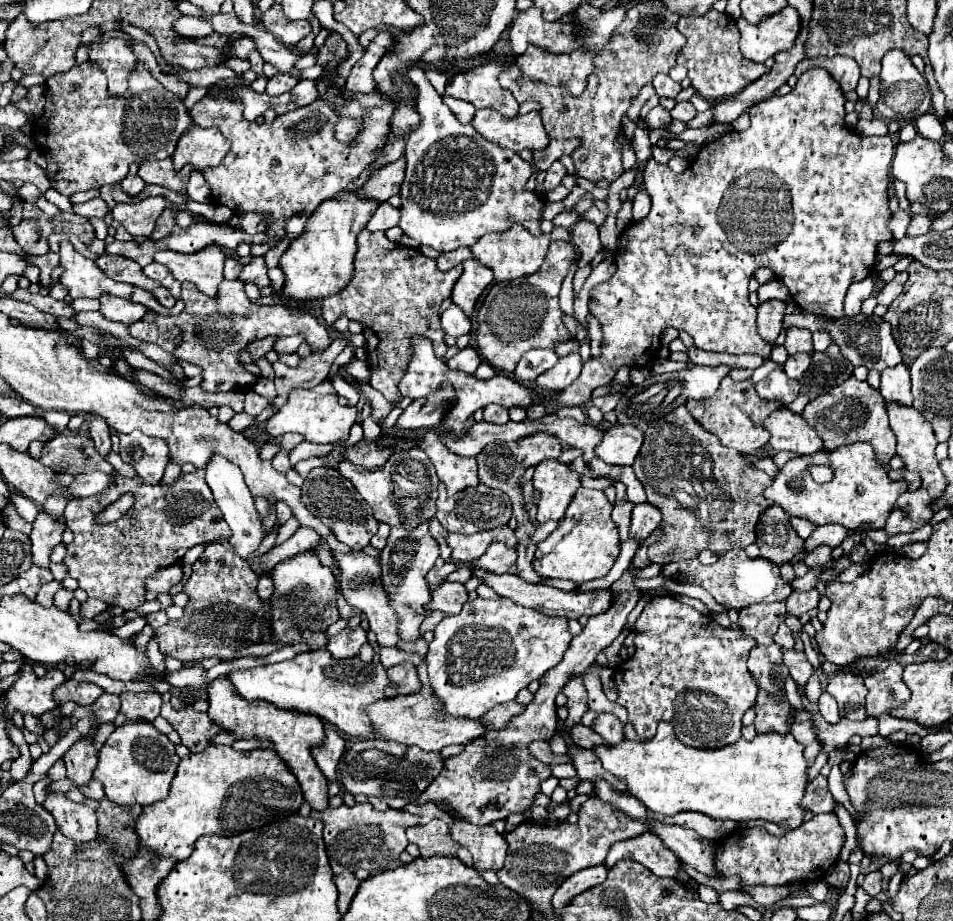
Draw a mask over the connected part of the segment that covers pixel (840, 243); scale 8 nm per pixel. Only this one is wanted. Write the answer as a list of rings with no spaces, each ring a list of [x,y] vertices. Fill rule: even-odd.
[[[814,68],[814,70],[806,70],[796,86],[792,88],[790,94],[786,96],[770,96],[758,104],[754,104],[750,108],[750,128],[746,132],[728,132],[722,138],[702,146],[702,152],[696,156],[696,160],[682,172],[682,174],[674,174],[668,164],[660,164],[654,158],[648,160],[646,170],[644,170],[644,184],[646,190],[652,198],[652,208],[650,214],[640,220],[640,222],[632,222],[628,228],[624,228],[626,232],[620,234],[620,244],[614,252],[614,262],[616,262],[616,272],[614,276],[604,282],[598,284],[592,292],[590,292],[590,312],[600,320],[602,324],[602,356],[600,358],[590,358],[584,368],[582,368],[578,380],[568,386],[564,392],[560,392],[556,396],[556,400],[564,406],[580,406],[584,402],[590,400],[590,394],[594,388],[610,384],[614,378],[614,372],[620,366],[648,366],[654,358],[656,358],[656,350],[658,350],[658,340],[660,340],[660,332],[668,326],[678,328],[678,330],[686,330],[692,340],[694,346],[702,348],[702,350],[712,350],[712,352],[728,352],[728,354],[758,354],[762,358],[770,358],[770,344],[764,342],[758,336],[756,330],[756,308],[752,308],[752,304],[748,302],[748,280],[750,276],[760,268],[760,266],[768,266],[790,290],[794,302],[810,314],[818,314],[818,316],[828,316],[828,318],[840,318],[844,314],[844,296],[846,290],[852,282],[864,280],[870,272],[872,266],[876,262],[876,248],[878,242],[882,240],[892,240],[892,232],[888,228],[888,222],[892,218],[892,210],[888,208],[888,184],[890,184],[890,162],[894,158],[894,142],[892,138],[886,136],[862,136],[858,132],[852,132],[846,128],[844,124],[844,110],[846,104],[846,96],[842,92],[842,88],[834,82],[832,74],[824,68]]]

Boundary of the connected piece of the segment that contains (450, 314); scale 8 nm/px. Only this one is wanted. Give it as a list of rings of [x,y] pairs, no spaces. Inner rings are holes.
[[[450,304],[450,306],[442,312],[440,320],[442,320],[444,332],[450,334],[450,336],[454,336],[454,338],[458,338],[458,336],[462,336],[462,334],[468,334],[468,332],[472,330],[470,318],[466,318],[464,310],[462,310],[460,306],[456,306],[456,304]]]

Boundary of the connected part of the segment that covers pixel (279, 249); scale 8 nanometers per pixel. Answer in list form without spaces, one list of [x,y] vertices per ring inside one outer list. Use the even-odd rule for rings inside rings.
[[[282,238],[282,240],[280,240],[276,246],[274,246],[274,248],[270,248],[270,250],[266,252],[264,260],[266,260],[268,268],[274,268],[274,266],[278,266],[278,260],[280,260],[280,256],[286,252],[288,244],[290,244],[290,242],[286,242],[286,238]]]

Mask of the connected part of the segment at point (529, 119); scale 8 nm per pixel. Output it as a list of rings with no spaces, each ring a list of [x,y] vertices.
[[[476,110],[470,124],[488,142],[494,142],[514,152],[522,152],[526,148],[540,150],[550,142],[538,112],[506,118],[494,110]]]

